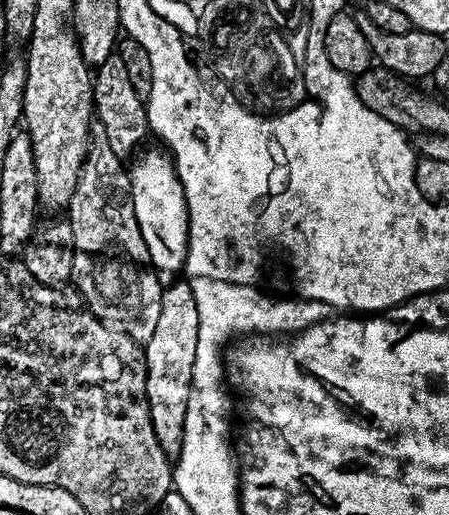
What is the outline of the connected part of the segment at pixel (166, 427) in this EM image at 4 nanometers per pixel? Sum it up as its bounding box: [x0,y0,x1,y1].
[144,280,200,459]

